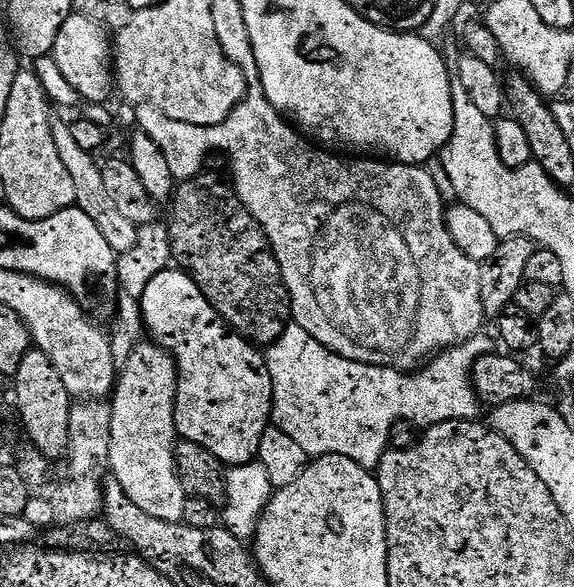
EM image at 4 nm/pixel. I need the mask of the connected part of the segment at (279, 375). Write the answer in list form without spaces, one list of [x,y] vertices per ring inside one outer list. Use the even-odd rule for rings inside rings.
[[[296,324],[289,325],[277,338],[272,346],[268,347],[265,354],[265,367],[269,370],[271,376],[271,384],[273,385],[273,416],[272,421],[275,423],[276,429],[287,432],[287,436],[291,436],[291,440],[295,440],[295,444],[299,444],[299,448],[303,448],[303,452],[307,452],[311,456],[320,456],[322,454],[334,454],[335,456],[347,456],[347,460],[355,460],[355,464],[359,464],[364,470],[373,472],[381,462],[382,456],[386,450],[390,449],[389,433],[393,430],[393,425],[397,421],[414,422],[420,428],[428,428],[437,426],[440,422],[456,422],[458,420],[473,420],[478,417],[477,406],[479,407],[479,399],[477,393],[473,391],[473,365],[477,358],[484,356],[490,349],[489,342],[484,336],[476,336],[469,338],[459,346],[450,346],[448,350],[440,351],[428,364],[422,365],[416,372],[402,372],[392,370],[386,366],[368,366],[362,362],[352,362],[348,356],[341,352],[328,350],[325,342],[315,340],[305,331],[305,327]]]

